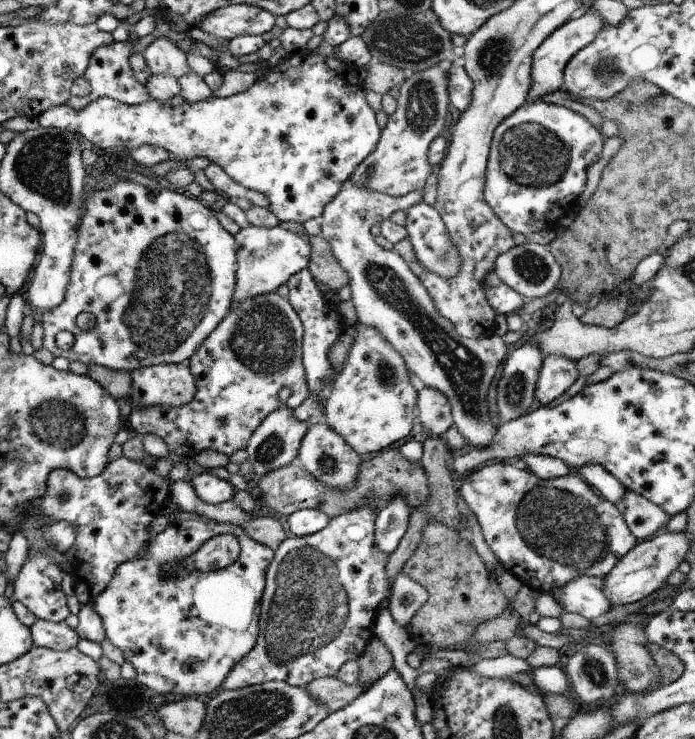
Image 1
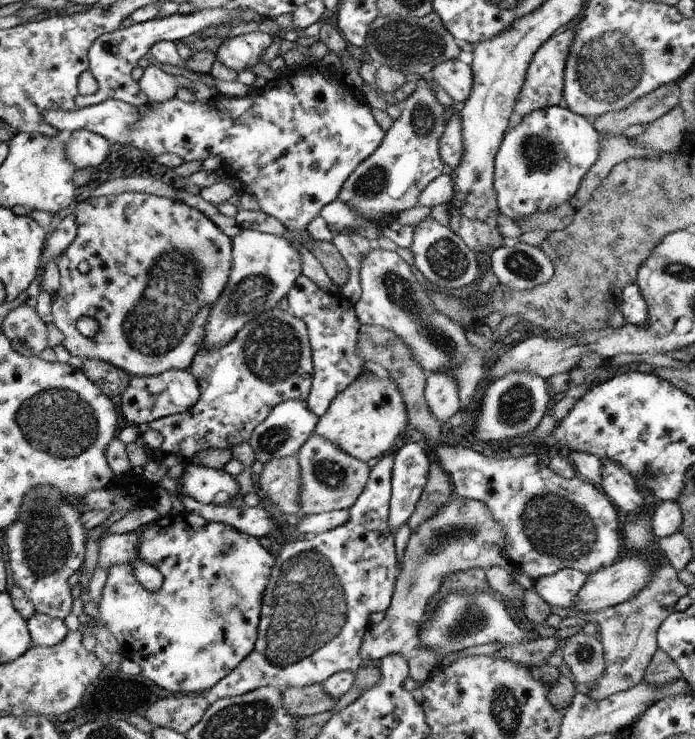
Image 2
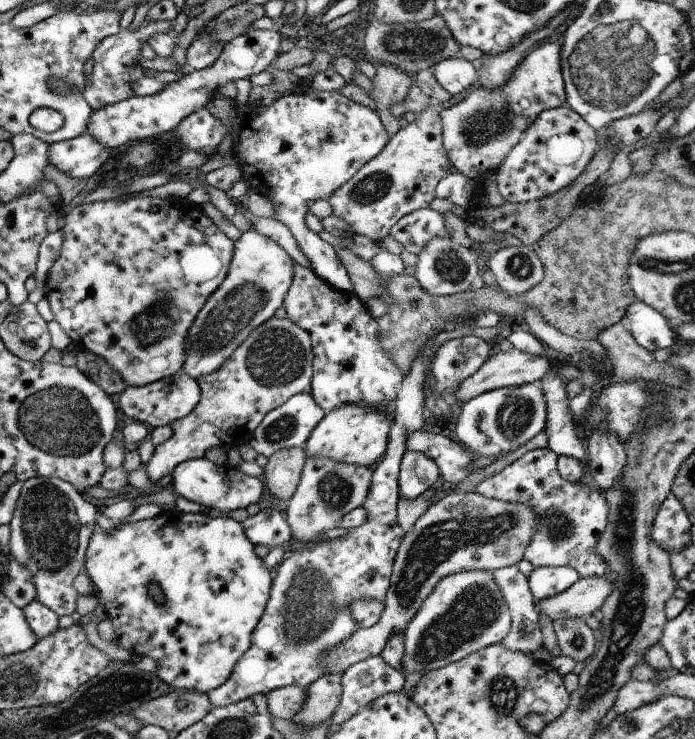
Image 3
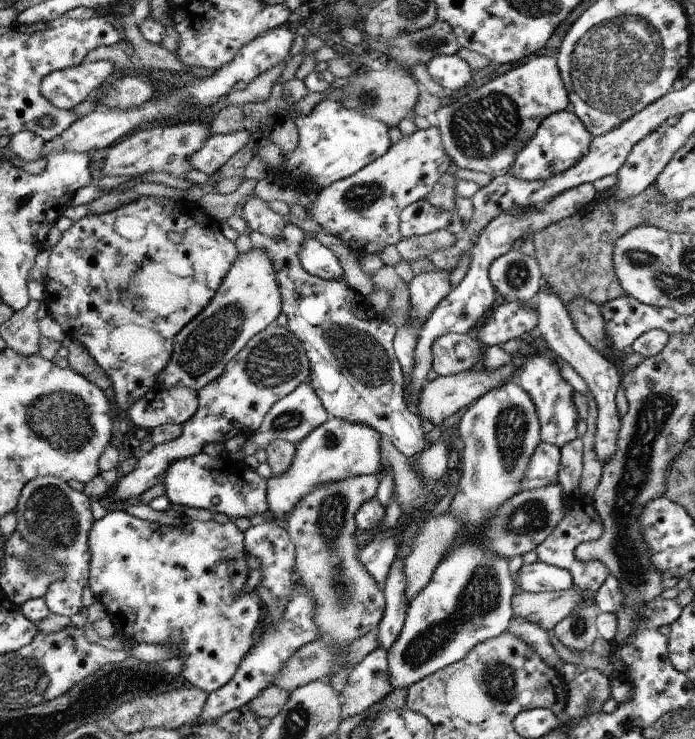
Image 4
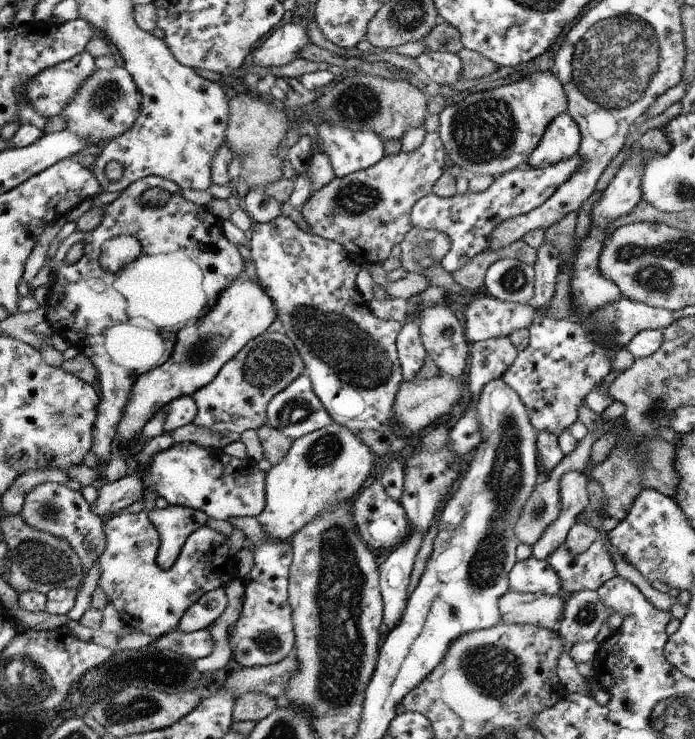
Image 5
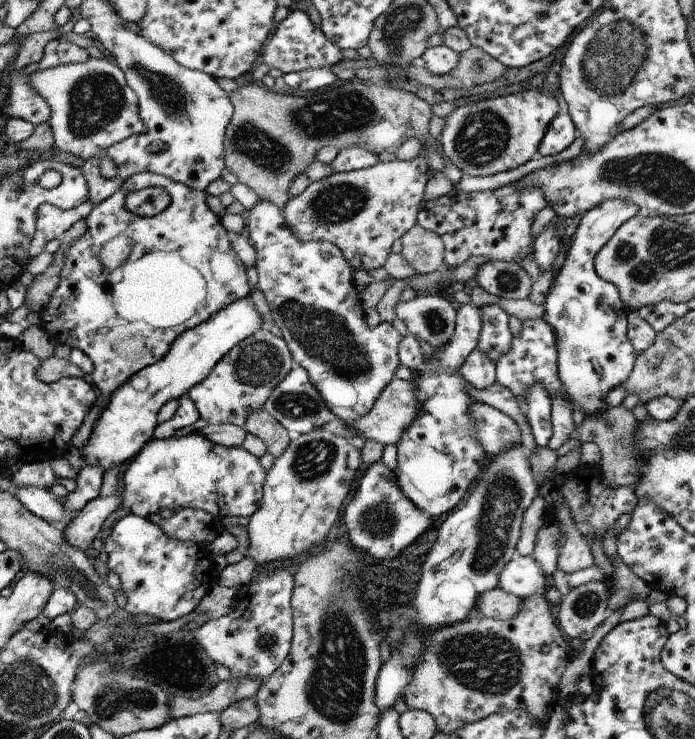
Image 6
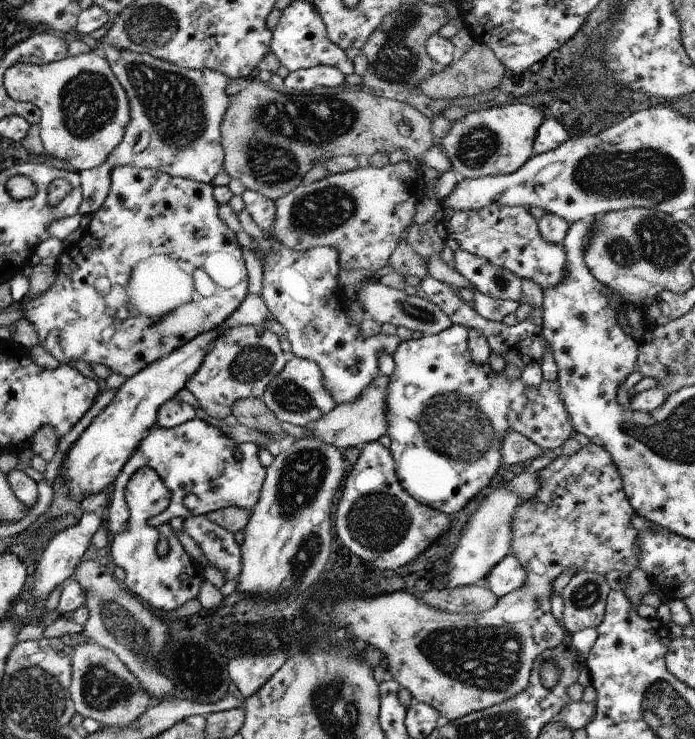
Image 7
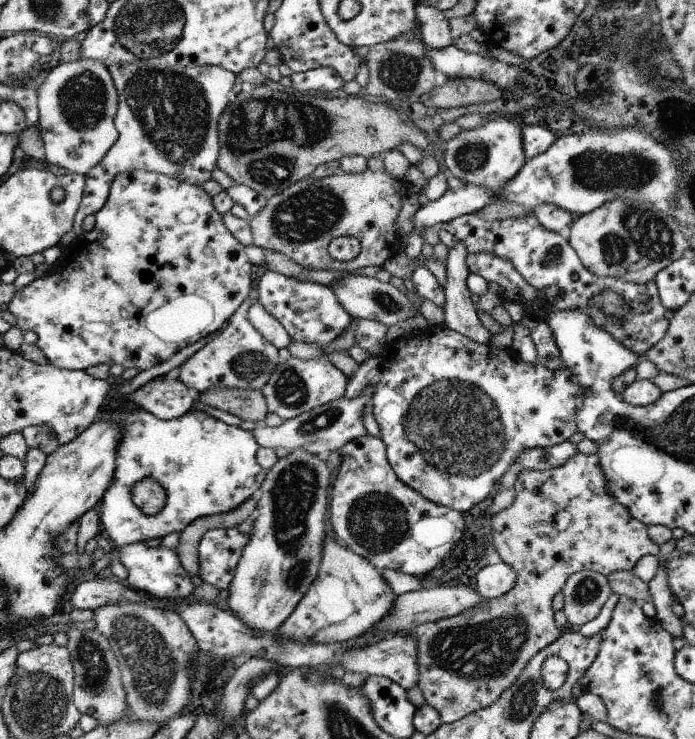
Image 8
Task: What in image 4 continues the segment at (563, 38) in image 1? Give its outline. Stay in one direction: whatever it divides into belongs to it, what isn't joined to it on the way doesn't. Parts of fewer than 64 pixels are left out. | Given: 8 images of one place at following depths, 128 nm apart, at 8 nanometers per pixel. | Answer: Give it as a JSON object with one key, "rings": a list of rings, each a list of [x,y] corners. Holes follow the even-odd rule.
{"rings":[[[532,55],[504,75],[486,82],[452,104],[440,107],[436,116],[446,154],[458,166],[489,176],[512,170],[516,154],[526,146],[542,121],[550,114],[567,108],[569,96],[556,56]]]}

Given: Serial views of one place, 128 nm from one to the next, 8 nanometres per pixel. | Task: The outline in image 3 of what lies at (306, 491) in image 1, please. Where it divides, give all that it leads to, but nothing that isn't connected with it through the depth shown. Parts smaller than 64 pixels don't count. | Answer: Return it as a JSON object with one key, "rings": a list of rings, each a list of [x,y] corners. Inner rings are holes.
{"rings":[[[303,447],[284,448],[274,452],[264,468],[266,488],[278,500],[290,501],[303,480],[306,464],[306,451]]]}

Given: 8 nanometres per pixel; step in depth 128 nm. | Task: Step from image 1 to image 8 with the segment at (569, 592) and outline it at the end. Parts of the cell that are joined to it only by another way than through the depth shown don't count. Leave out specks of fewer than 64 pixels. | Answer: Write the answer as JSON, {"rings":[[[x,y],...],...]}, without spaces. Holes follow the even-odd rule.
{"rings":[[[504,561],[488,565],[475,575],[473,587],[482,600],[492,600],[512,590],[516,582],[516,572]]]}

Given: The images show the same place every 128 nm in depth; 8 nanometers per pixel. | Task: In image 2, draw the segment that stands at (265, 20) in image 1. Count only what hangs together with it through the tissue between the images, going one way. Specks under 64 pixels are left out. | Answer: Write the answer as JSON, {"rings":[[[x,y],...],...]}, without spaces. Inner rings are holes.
{"rings":[[[213,8],[204,9],[203,11],[193,12],[191,14],[175,13],[160,19],[152,19],[143,23],[135,23],[126,28],[119,28],[114,32],[103,34],[94,42],[90,50],[90,72],[92,72],[96,82],[98,82],[98,90],[90,95],[77,96],[76,104],[79,107],[96,106],[104,100],[118,99],[122,102],[140,107],[142,104],[149,102],[148,97],[141,92],[138,81],[132,78],[132,70],[138,66],[138,60],[142,56],[148,57],[147,52],[152,45],[158,41],[182,40],[187,36],[196,34],[202,28],[210,28],[210,26],[238,26],[238,24],[250,24],[250,22],[262,23],[261,15],[252,9],[240,8]]]}

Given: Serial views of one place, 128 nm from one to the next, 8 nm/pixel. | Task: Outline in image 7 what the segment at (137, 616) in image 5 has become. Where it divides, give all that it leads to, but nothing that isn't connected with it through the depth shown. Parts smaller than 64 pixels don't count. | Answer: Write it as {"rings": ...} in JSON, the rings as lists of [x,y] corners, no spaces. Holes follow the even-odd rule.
{"rings":[[[140,468],[126,484],[124,497],[130,511],[127,527],[124,534],[111,536],[109,543],[113,562],[126,572],[123,587],[156,612],[172,612],[192,598],[197,598],[205,580],[204,566],[186,553],[176,536],[168,538],[166,555],[159,556],[157,553],[160,534],[148,520],[163,513],[171,502],[170,490],[164,486],[162,478],[152,468]]]}

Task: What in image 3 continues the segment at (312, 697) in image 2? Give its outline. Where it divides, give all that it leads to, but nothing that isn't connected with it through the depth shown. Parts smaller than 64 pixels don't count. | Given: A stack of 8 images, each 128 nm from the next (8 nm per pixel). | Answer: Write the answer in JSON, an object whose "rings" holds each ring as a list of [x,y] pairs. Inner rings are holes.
{"rings":[[[285,686],[267,694],[268,706],[276,718],[290,720],[307,702],[307,690],[301,686]]]}

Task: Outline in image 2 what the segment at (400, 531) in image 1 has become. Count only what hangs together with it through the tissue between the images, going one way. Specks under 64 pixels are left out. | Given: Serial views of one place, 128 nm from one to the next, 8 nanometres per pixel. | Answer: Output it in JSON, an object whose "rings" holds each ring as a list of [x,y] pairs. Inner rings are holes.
{"rings":[[[421,442],[404,444],[396,451],[392,469],[388,528],[395,534],[412,516],[430,472],[430,460]]]}

